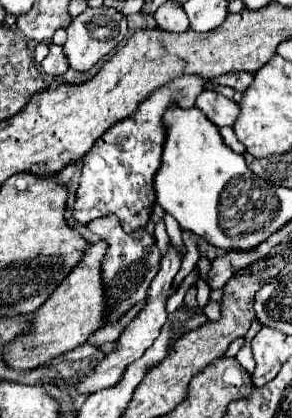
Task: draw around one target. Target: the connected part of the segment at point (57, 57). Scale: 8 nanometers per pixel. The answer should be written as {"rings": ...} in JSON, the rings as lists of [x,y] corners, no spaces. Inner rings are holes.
{"rings":[[[49,45],[49,55],[43,59],[41,63],[43,71],[47,75],[53,75],[53,77],[61,77],[65,71],[67,71],[67,61],[63,57],[63,47],[59,45]]]}

